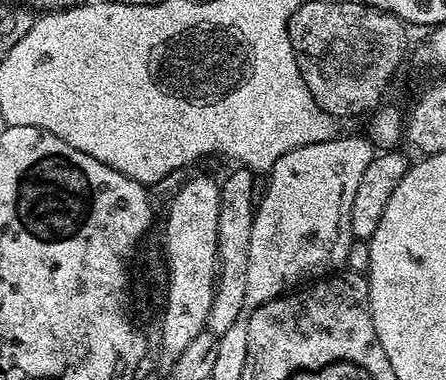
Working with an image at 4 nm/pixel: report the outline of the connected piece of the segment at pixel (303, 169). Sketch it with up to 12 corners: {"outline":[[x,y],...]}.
{"outline":[[351,135],[272,165],[255,208],[252,308],[346,264],[377,148]]}

